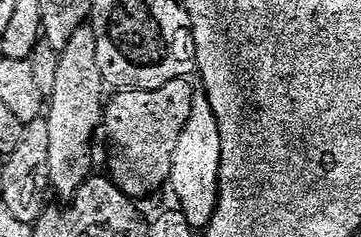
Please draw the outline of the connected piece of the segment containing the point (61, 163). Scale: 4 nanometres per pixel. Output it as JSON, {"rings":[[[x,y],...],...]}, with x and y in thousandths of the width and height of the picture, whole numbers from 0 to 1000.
{"rings":[[[238,101],[202,139],[197,169],[163,215],[152,300],[152,371],[130,409],[119,494],[130,523],[130,709],[144,814],[188,844],[241,759],[258,700],[258,578],[274,565],[285,515],[294,350],[280,342],[274,270],[263,253],[263,135]]]}

